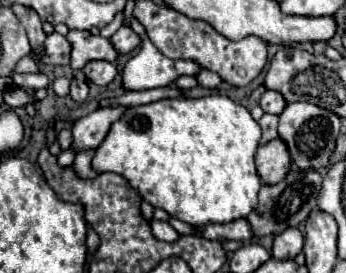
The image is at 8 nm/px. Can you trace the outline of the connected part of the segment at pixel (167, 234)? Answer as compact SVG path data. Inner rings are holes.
M152 220L150 222L152 226L152 234L158 238L158 240L164 240L164 242L174 242L178 238L178 234L174 232L174 228L168 224L168 222L160 222L160 220Z

